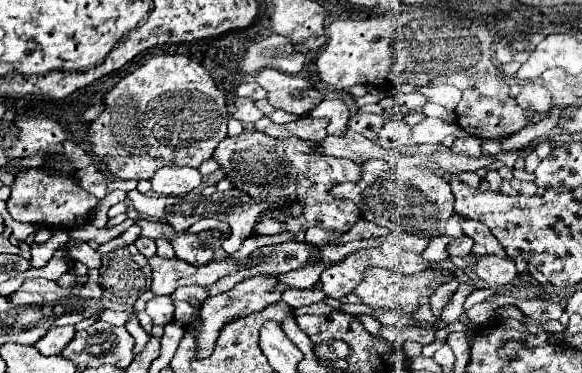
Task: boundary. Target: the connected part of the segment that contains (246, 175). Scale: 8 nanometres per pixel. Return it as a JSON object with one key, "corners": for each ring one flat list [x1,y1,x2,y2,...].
{"corners":[[246,129,238,137,226,137,222,143,218,143,214,159,226,169,226,177,232,179,234,187,242,189,254,199,280,201,290,197,290,203,302,201,302,215,298,219,286,219,286,227,290,233,294,233,296,241,306,241,304,233,314,225,330,231,348,231,360,217,360,211,352,201,336,199,330,193,330,189,338,183,358,181,360,165,350,159,318,155,312,151,312,147,312,141,302,141,296,137,274,139,256,129]]}

